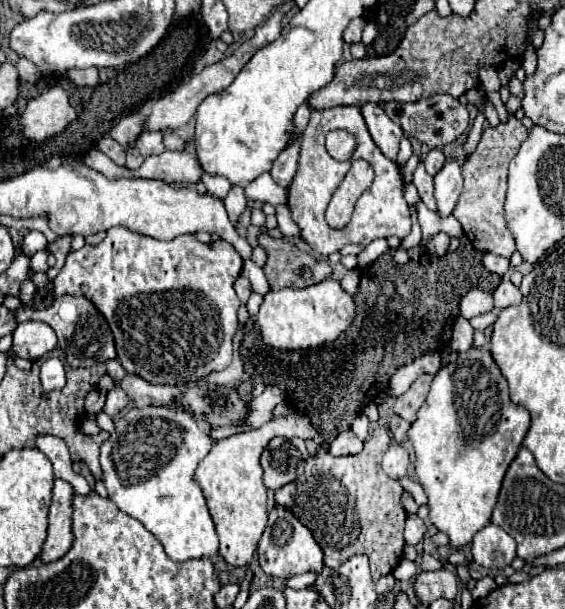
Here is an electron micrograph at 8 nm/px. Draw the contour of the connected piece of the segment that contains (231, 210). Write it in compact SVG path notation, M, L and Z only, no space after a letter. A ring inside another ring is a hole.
M233 185L231 191L229 191L229 195L223 199L223 205L225 205L227 213L229 213L229 219L231 221L237 221L237 217L247 207L247 201L245 201L245 195L243 195L243 187Z

